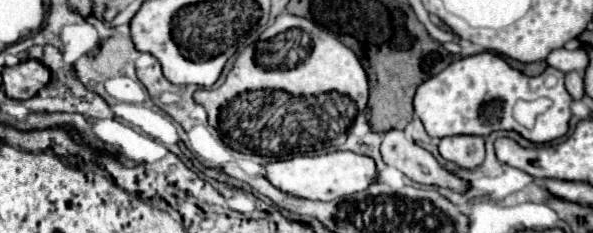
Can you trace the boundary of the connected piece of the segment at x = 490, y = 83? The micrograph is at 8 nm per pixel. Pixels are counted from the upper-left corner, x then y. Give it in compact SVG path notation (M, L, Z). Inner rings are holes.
M493 52L473 54L449 64L441 74L431 76L425 80L415 94L415 114L423 120L423 126L431 138L445 138L445 136L487 136L497 130L513 130L519 132L523 138L535 144L553 142L557 138L543 138L545 130L533 128L527 130L513 118L513 106L517 100L535 100L539 96L547 96L553 100L551 110L547 110L541 118L541 126L549 126L549 120L559 120L559 138L569 132L571 120L571 96L565 90L565 74L557 68L547 68L543 74L531 78L523 72L511 68L501 56Z

